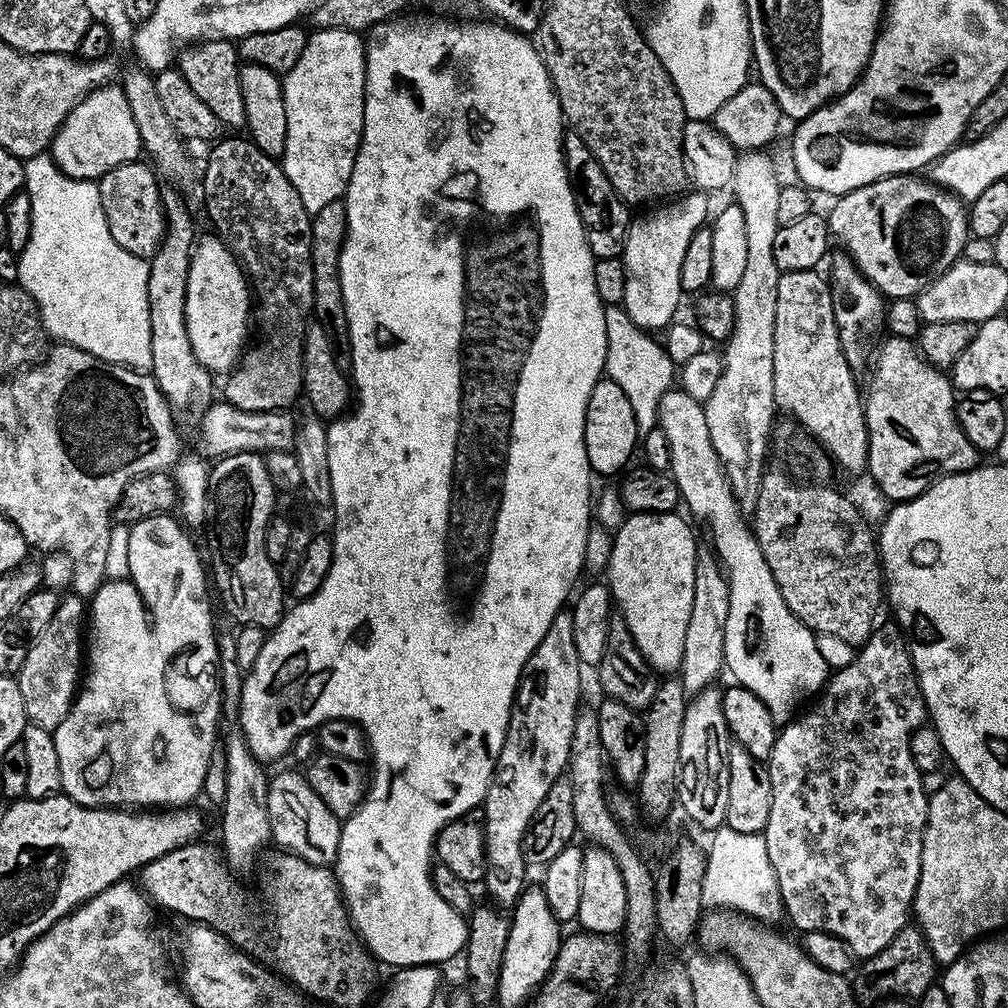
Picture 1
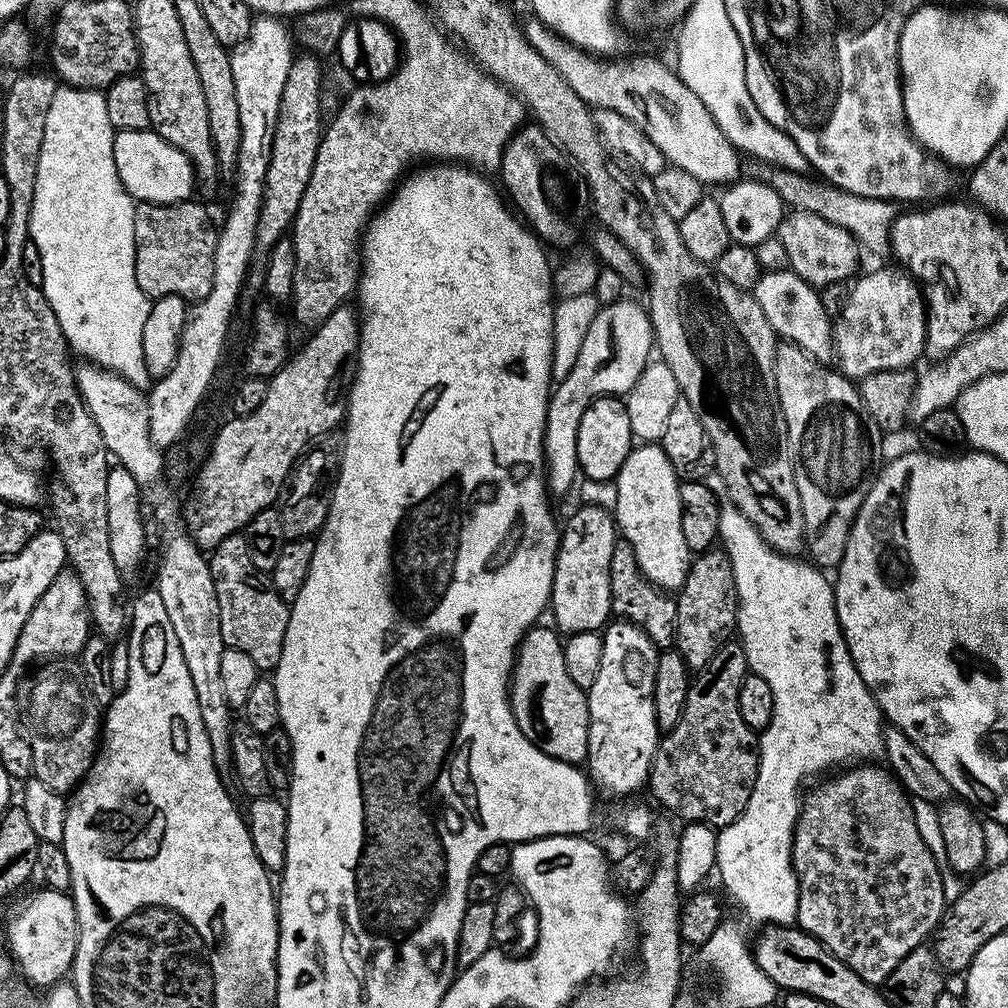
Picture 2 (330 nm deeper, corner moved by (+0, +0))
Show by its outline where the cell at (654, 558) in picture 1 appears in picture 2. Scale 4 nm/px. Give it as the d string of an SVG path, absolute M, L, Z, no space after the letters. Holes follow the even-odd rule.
M641 443L633 447L626 462L622 462L615 484L617 502L614 519L619 535L634 546L634 558L638 558L642 574L646 574L646 578L659 588L679 590L686 582L690 553L686 538L682 538L681 481L674 466L670 466L670 458L666 458L659 443Z

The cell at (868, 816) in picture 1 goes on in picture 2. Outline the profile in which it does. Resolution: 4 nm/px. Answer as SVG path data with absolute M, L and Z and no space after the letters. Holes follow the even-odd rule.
M864 762L859 766L845 767L824 778L829 778L829 780L822 781L817 788L810 789L809 787L803 793L800 816L796 819L796 829L792 835L792 869L796 872L796 885L798 886L796 924L809 932L818 942L825 944L839 960L846 962L846 966L850 966L850 970L854 970L858 978L880 986L890 974L890 970L894 970L894 966L898 966L898 962L902 962L902 958L906 958L910 950L921 947L927 941L924 939L927 936L929 939L935 933L940 921L944 918L946 899L944 900L944 880L940 877L936 856L928 849L928 844L924 841L923 834L920 833L916 812L912 809L913 801L887 767L875 768L876 766L875 763Z

